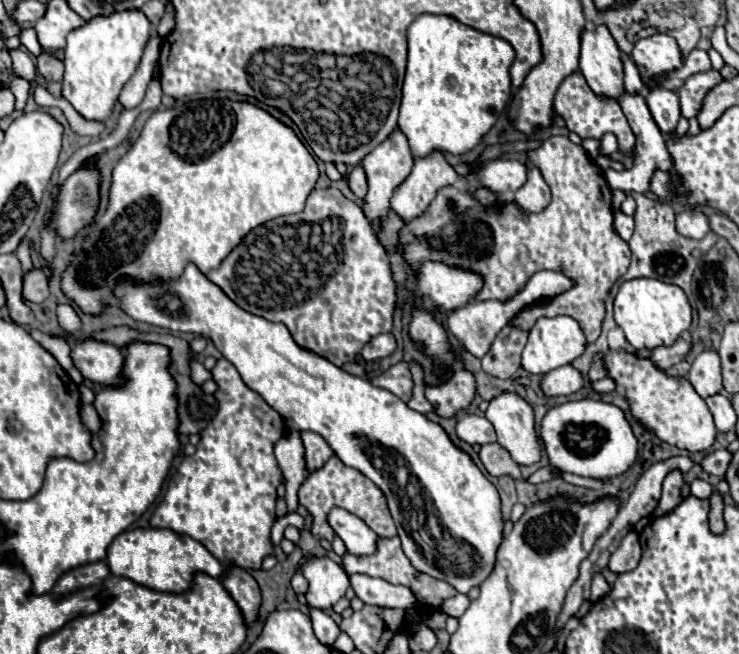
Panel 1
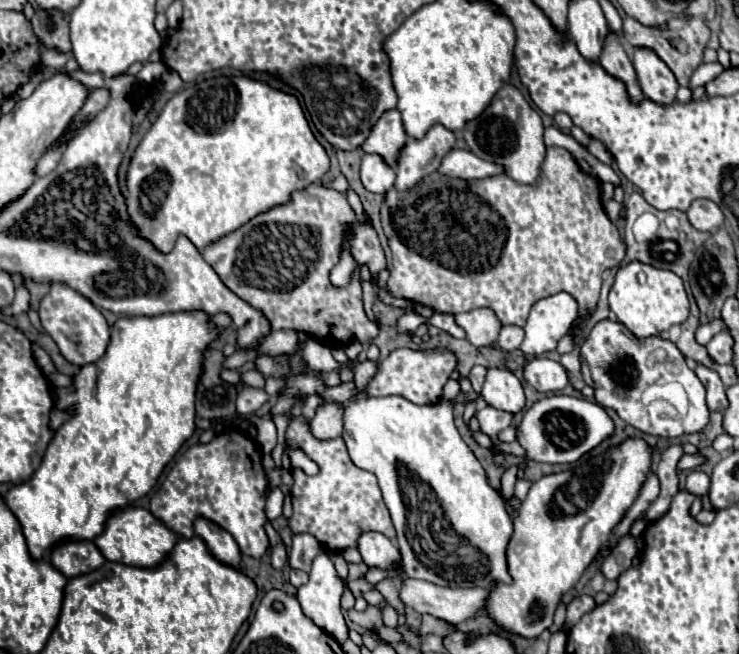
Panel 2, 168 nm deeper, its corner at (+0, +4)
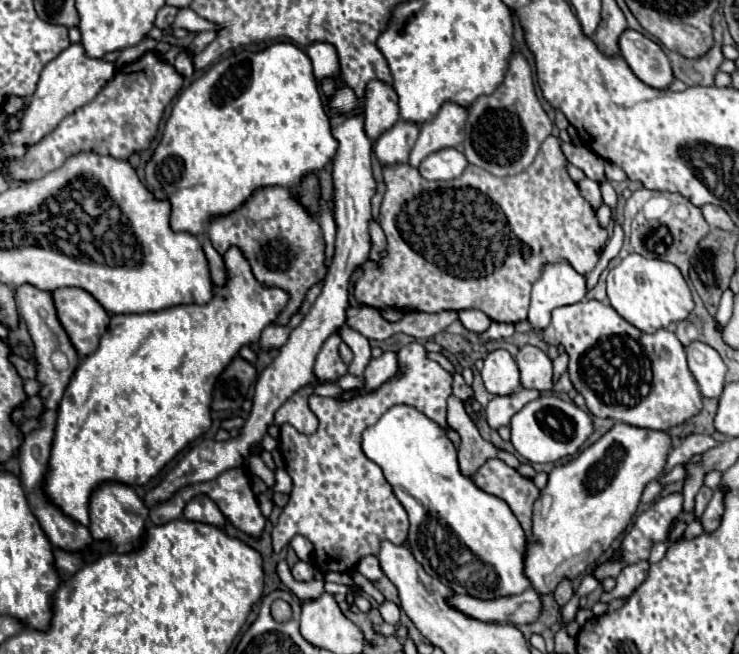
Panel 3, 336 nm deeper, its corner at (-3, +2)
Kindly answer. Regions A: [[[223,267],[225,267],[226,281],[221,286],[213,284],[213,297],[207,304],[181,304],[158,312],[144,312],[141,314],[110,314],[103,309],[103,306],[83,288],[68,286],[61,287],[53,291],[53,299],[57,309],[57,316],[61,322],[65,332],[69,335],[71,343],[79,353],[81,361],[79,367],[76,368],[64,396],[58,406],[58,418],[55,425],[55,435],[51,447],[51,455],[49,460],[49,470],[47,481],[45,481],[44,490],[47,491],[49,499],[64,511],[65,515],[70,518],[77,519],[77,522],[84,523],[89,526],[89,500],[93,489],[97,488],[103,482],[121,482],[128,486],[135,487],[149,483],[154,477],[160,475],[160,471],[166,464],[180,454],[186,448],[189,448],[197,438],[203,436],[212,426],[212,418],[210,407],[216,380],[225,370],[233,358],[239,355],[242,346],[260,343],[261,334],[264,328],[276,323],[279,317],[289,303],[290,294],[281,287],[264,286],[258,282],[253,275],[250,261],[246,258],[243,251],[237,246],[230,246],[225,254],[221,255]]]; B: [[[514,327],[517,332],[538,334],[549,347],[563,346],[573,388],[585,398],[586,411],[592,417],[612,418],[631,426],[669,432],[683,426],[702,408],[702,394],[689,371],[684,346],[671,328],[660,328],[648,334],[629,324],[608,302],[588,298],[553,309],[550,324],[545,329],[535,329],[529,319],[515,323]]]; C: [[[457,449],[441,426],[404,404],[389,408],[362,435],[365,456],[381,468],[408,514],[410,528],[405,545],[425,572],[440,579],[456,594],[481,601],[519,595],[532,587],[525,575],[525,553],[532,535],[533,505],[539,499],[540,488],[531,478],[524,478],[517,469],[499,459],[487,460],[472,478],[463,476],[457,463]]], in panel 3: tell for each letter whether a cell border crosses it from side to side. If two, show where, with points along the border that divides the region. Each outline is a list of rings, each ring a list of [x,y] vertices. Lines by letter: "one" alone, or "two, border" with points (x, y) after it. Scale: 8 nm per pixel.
A: two, border (111, 314), (109, 316), (109, 323), (100, 337), (97, 347), (91, 353), (81, 358)
B: one
C: two, border (472, 478), (472, 481), (478, 487), (500, 497), (508, 505), (528, 538)

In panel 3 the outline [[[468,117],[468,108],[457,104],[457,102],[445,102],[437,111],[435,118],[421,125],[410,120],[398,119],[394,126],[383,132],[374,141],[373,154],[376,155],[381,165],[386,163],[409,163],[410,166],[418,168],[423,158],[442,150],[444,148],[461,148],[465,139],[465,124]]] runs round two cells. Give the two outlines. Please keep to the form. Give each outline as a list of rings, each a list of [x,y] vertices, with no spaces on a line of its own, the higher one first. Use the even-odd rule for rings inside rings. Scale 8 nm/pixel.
[[[445,102],[435,118],[420,125],[419,136],[409,154],[408,163],[418,168],[423,158],[444,148],[461,148],[465,139],[468,108],[457,102]]]
[[[398,119],[394,126],[383,132],[374,141],[373,154],[381,165],[386,163],[408,163],[409,154],[417,137],[420,125],[410,120]]]

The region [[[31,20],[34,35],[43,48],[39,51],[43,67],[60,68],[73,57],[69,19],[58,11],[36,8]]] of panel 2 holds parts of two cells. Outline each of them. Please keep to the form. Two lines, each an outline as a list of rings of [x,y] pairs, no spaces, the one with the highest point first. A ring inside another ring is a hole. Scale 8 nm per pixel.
[[[36,8],[33,15],[31,26],[40,45],[61,54],[70,52],[69,19],[58,11],[40,8]]]
[[[43,47],[39,51],[39,55],[41,57],[40,63],[43,67],[52,67],[52,68],[60,68],[64,66],[69,59],[73,57],[72,51],[67,52],[66,54],[61,54],[55,52],[55,50],[51,50],[50,48]]]

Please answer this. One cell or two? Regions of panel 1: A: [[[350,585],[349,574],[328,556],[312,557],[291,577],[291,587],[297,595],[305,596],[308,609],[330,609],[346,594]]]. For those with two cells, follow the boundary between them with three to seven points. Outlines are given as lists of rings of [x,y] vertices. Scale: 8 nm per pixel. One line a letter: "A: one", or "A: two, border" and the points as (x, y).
A: two, border (300, 569), (308, 584), (303, 595)

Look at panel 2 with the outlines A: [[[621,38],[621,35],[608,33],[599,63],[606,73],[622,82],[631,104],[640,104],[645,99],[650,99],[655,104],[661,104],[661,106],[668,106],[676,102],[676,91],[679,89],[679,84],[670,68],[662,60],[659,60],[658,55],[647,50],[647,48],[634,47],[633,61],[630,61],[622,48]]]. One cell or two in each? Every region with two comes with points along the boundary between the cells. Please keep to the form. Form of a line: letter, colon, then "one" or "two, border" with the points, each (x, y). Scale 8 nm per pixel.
A: two, border (633, 61), (633, 70), (637, 77), (637, 84), (645, 98)

